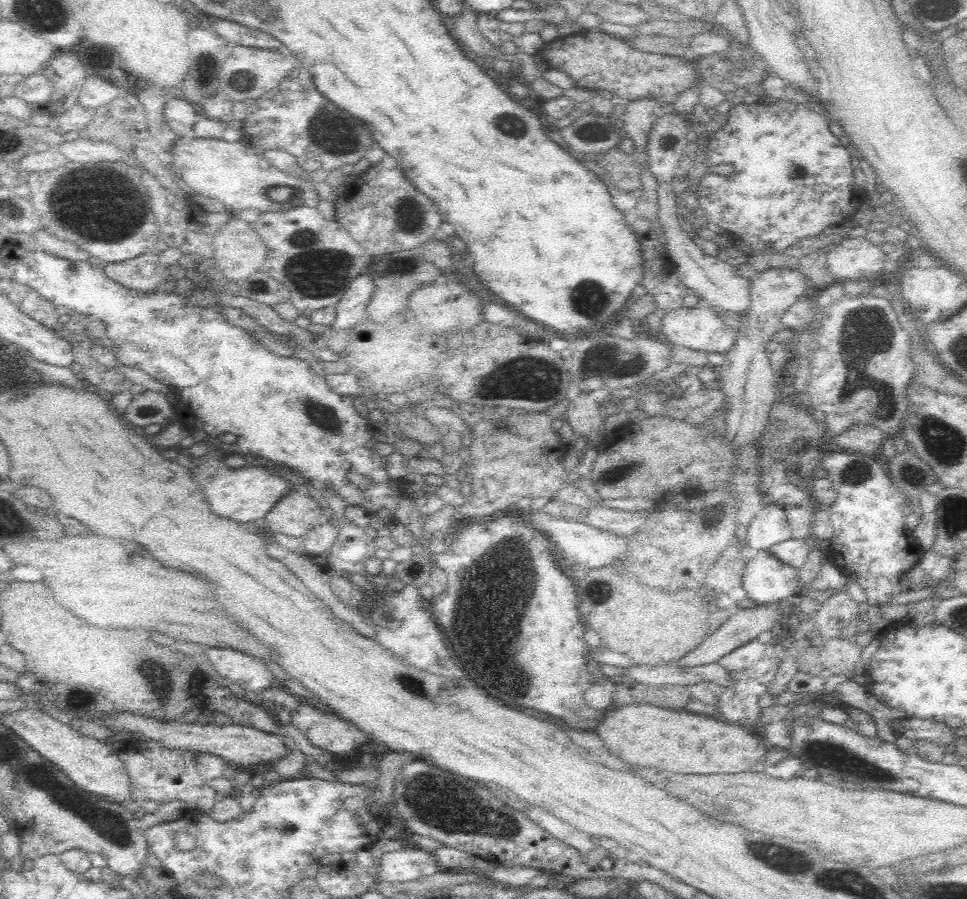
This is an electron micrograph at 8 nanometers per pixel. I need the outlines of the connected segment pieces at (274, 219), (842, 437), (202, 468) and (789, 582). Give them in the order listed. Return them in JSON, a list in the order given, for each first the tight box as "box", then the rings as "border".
[{"box":[254,202,372,317],"border":[[[308,202],[282,212],[264,212],[254,222],[254,228],[270,248],[268,260],[264,260],[260,270],[284,284],[298,316],[307,317],[313,310],[335,305],[372,258],[350,237],[347,228],[336,220],[325,219],[317,206]]]},{"box":[833,422,885,456],"border":[[[858,422],[858,424],[852,424],[850,428],[846,428],[833,440],[838,448],[842,448],[846,452],[879,456],[885,438],[885,432],[882,432],[877,426]]]},{"box":[190,451,296,524],"border":[[[210,451],[202,458],[190,460],[190,469],[198,478],[198,484],[206,495],[210,508],[217,516],[230,518],[236,522],[254,524],[258,518],[264,518],[272,507],[280,502],[289,492],[296,490],[294,484],[281,476],[272,474],[265,468],[256,468],[250,465],[233,469],[224,463],[225,452]]]},{"box":[743,550,801,605],"border":[[[760,550],[747,561],[743,586],[758,605],[796,599],[801,594],[797,569],[778,560],[769,550]]]}]

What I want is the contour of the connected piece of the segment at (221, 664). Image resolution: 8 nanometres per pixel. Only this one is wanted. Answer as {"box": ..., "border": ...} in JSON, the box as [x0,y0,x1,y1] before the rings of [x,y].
{"box":[206,648,274,694],"border":[[[210,648],[206,657],[222,678],[230,683],[238,683],[244,690],[262,694],[274,686],[274,678],[266,668],[268,662],[260,662],[254,656],[228,648]]]}

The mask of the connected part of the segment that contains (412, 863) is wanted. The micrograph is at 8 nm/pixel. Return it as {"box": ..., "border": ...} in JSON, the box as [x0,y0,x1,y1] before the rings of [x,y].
{"box":[380,847,442,882],"border":[[[419,847],[411,849],[403,848],[401,851],[384,853],[380,865],[384,868],[384,870],[380,872],[380,880],[388,880],[390,882],[416,881],[426,878],[427,876],[432,876],[436,874],[436,872],[442,870],[433,853],[429,853]]]}

